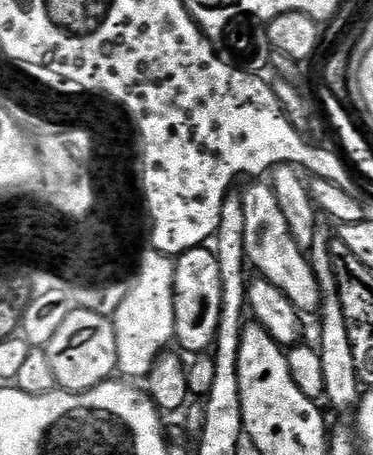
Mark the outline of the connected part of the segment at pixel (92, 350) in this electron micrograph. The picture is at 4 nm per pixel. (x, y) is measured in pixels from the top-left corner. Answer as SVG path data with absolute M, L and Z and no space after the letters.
M77 308L55 331L55 339L47 347L47 359L51 359L51 368L57 380L57 389L67 393L82 393L99 383L110 380L118 372L117 348L115 347L115 327L112 320L93 311Z

